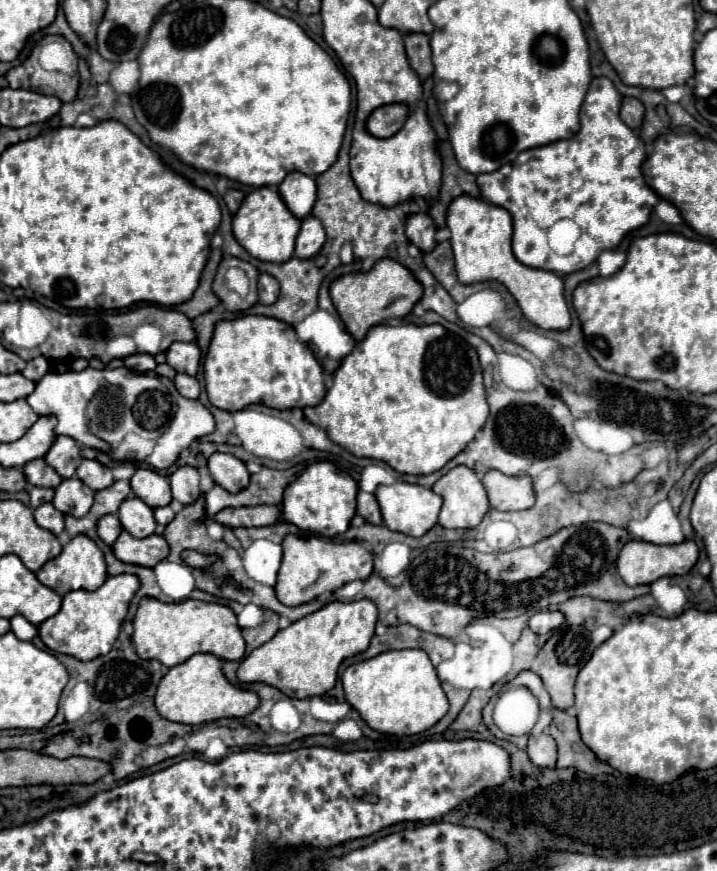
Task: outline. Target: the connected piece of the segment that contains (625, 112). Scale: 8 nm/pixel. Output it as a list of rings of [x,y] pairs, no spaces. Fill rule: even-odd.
[[[624,97],[620,115],[622,115],[622,121],[624,121],[630,129],[640,131],[642,121],[644,121],[644,105],[642,105],[638,99],[634,99],[634,97]]]

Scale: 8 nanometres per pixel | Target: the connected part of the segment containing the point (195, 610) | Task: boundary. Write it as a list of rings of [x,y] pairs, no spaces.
[[[144,597],[134,615],[132,643],[136,653],[144,659],[158,659],[166,667],[184,663],[196,653],[210,653],[222,661],[236,661],[244,657],[244,639],[230,607],[220,603],[206,603],[186,599],[180,603],[162,603]]]

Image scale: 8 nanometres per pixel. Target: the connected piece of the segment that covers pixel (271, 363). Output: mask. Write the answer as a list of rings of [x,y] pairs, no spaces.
[[[242,315],[232,321],[216,323],[212,343],[204,359],[204,377],[210,403],[230,413],[252,403],[262,403],[272,409],[304,409],[308,405],[318,405],[326,393],[322,365],[316,361],[312,349],[296,337],[294,327],[284,321],[276,321],[276,317],[262,315]]]

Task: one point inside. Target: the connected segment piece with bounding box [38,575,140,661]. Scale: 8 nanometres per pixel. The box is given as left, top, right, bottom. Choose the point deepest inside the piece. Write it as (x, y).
(88, 622)

